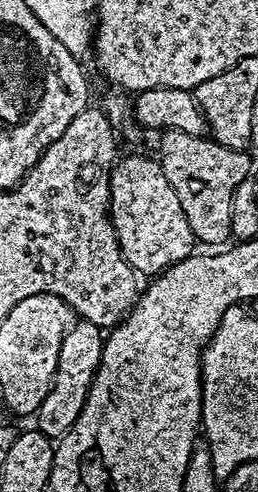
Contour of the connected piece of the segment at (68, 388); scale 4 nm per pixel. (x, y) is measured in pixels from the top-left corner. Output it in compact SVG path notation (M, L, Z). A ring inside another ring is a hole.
M90 322L90 330L78 330L75 324L69 327L61 342L60 360L54 373L50 393L34 415L35 427L52 440L61 439L74 426L89 394L92 378L102 359L104 334L101 327ZM74 346L74 350L70 350Z

